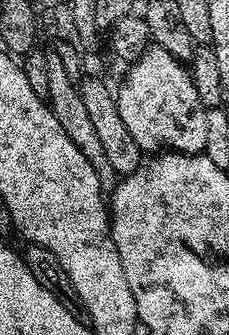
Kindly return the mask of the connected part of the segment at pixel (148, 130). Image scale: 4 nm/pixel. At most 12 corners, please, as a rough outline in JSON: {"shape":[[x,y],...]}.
{"shape":[[149,45],[117,87],[144,152],[201,154],[207,108],[191,71]]}

